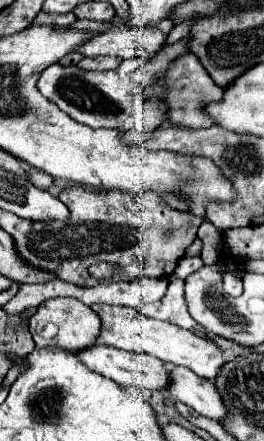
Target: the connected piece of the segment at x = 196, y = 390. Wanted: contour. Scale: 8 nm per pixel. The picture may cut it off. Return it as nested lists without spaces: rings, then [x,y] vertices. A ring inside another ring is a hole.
[[[168,365],[170,371],[174,371],[174,383],[170,385],[170,395],[188,407],[196,409],[200,415],[214,419],[218,423],[224,423],[228,417],[228,409],[214,385],[214,381],[202,379],[188,371],[186,367],[174,367]]]

